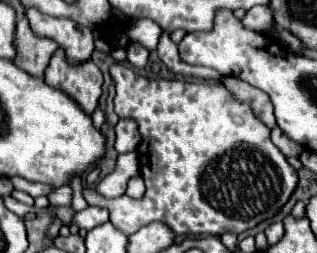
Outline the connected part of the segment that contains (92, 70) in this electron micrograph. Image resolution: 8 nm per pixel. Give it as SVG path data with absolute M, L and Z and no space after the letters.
M59 47L45 71L45 83L65 91L81 105L83 111L93 113L101 97L103 75L91 59L85 61L85 65L69 65L69 61L65 61L65 53L61 53Z

